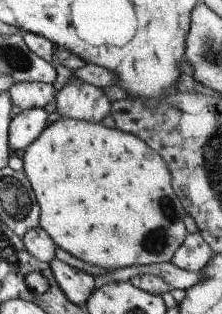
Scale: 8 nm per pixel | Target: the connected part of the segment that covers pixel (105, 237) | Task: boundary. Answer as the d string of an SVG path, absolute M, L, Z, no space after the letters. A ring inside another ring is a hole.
M60 118L44 127L41 135L24 149L22 160L24 163L23 170L32 185L32 190L35 192L40 207L40 226L51 236L57 247L61 247L63 251L67 251L67 253L71 253L71 255L87 261L87 263L112 272L129 266L171 262L172 255L178 250L188 234L183 222L186 211L173 189L172 175L169 173L166 161L155 150L152 150L148 143L145 143L135 134L124 132L118 127L108 128L97 122Z

